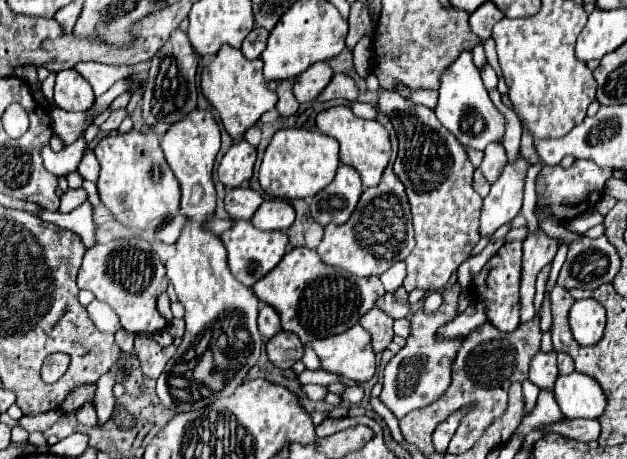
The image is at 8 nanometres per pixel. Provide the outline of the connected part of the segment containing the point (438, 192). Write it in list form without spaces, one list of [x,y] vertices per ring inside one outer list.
[[[381,89],[377,109],[387,113],[397,131],[399,155],[393,169],[407,189],[413,213],[417,245],[405,259],[407,277],[403,281],[403,289],[407,293],[413,289],[443,289],[451,273],[457,271],[457,267],[471,255],[473,247],[481,239],[479,217],[483,199],[471,185],[475,169],[467,157],[465,145],[461,145],[455,135],[451,135],[439,123],[429,107],[415,105],[395,91]]]

